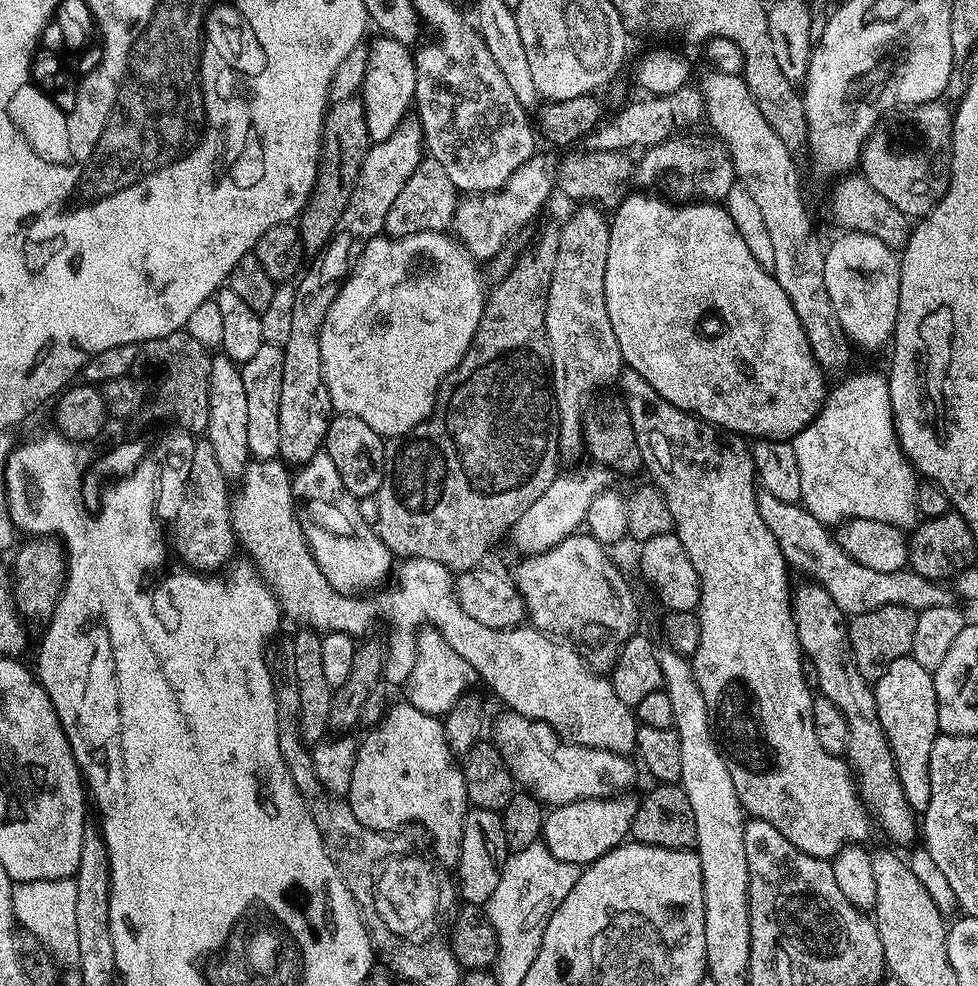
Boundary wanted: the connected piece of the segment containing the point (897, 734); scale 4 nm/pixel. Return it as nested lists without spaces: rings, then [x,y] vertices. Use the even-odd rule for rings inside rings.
[[[910,654],[898,658],[894,662],[890,662],[890,666],[882,674],[882,678],[878,678],[874,681],[874,691],[876,694],[876,705],[878,706],[878,722],[882,724],[882,730],[886,738],[888,739],[888,746],[892,751],[892,757],[894,758],[894,766],[896,767],[896,773],[902,784],[902,794],[906,796],[906,802],[912,807],[912,811],[917,814],[922,814],[926,810],[926,806],[930,806],[930,750],[934,746],[937,736],[941,735],[940,727],[938,726],[938,698],[936,697],[936,691],[934,690],[934,682],[932,681],[933,673],[927,668],[918,666],[918,662]]]

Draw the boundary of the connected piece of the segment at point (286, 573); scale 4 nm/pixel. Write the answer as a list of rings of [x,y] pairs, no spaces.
[[[277,458],[275,460],[252,460],[247,466],[244,467],[244,472],[240,475],[238,481],[238,487],[240,489],[235,489],[234,495],[230,500],[230,509],[232,512],[232,531],[235,532],[239,547],[242,549],[244,547],[243,555],[247,559],[251,560],[253,564],[256,565],[258,571],[260,571],[260,576],[268,584],[269,588],[276,593],[276,598],[280,602],[280,611],[285,617],[288,616],[292,620],[297,620],[297,625],[307,626],[321,634],[326,632],[345,632],[347,636],[353,638],[363,637],[365,634],[363,632],[368,632],[372,628],[372,619],[376,616],[376,604],[372,600],[367,600],[367,595],[364,594],[345,594],[339,592],[334,586],[330,586],[330,582],[326,578],[326,574],[322,574],[322,570],[318,566],[318,562],[314,562],[312,557],[312,551],[308,549],[308,543],[304,540],[304,531],[300,528],[300,521],[298,519],[298,501],[295,496],[292,495],[292,476],[290,475],[289,469],[286,467],[283,460]]]

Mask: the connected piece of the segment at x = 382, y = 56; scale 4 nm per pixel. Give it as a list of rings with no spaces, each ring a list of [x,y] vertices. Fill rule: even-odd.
[[[381,35],[368,49],[364,81],[358,95],[366,110],[366,130],[369,141],[385,140],[398,130],[405,116],[413,111],[415,101],[415,60],[413,49],[394,38]]]

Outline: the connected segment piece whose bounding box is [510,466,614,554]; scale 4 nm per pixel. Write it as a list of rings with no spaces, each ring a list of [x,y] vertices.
[[[599,466],[587,467],[580,468],[577,472],[568,472],[565,476],[564,473],[558,474],[554,482],[550,482],[544,493],[531,504],[530,510],[526,510],[526,514],[522,514],[522,518],[518,518],[512,525],[510,537],[512,536],[513,546],[524,552],[520,554],[545,552],[555,544],[561,544],[567,536],[573,535],[585,523],[590,502],[594,501],[601,491],[607,489],[614,479],[609,469]]]

